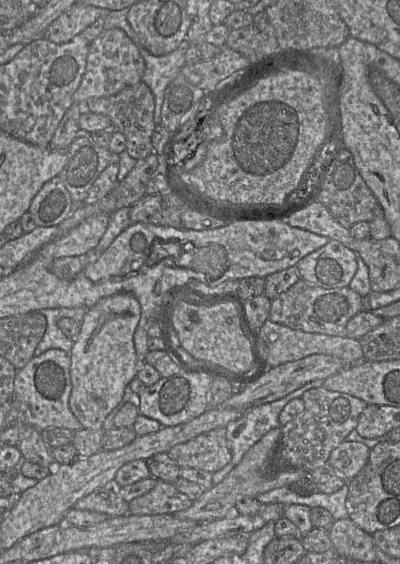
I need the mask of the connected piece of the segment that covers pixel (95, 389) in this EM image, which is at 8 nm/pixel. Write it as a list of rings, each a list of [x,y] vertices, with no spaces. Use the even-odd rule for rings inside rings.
[[[117,293],[105,297],[93,307],[87,309],[84,315],[80,332],[70,352],[72,388],[69,397],[69,408],[85,429],[102,429],[106,417],[122,400],[125,388],[137,377],[140,364],[134,347],[134,333],[139,323],[140,315],[140,303],[131,293]]]

